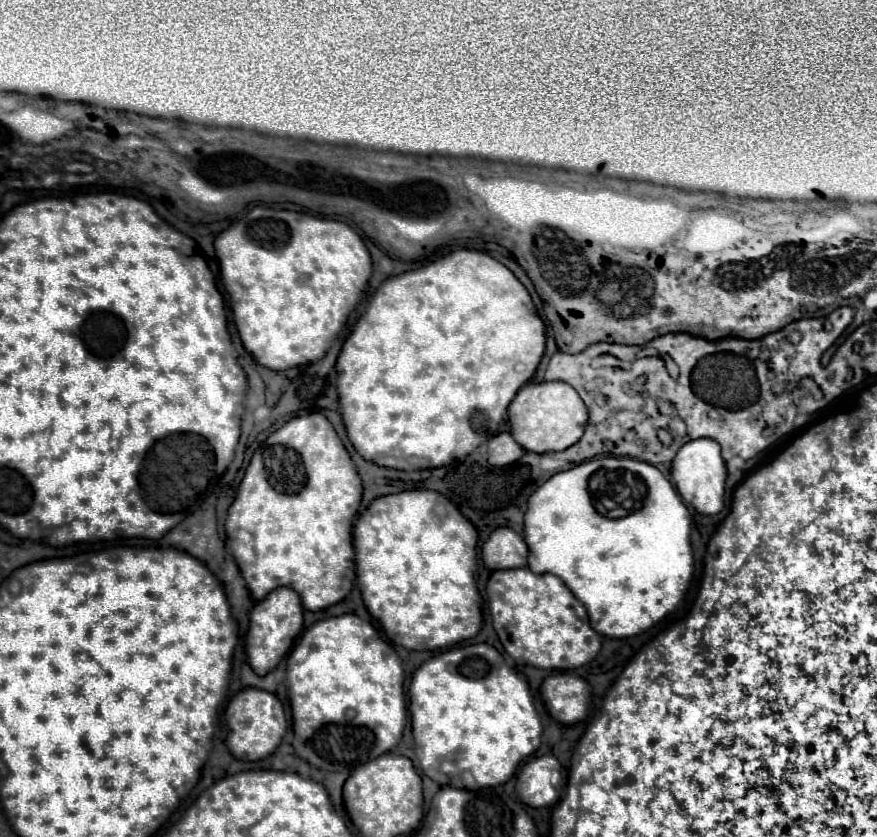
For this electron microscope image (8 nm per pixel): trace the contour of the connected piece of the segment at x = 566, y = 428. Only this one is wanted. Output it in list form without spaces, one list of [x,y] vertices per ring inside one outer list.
[[[562,381],[526,383],[508,407],[508,421],[512,437],[522,445],[522,449],[532,453],[550,453],[564,451],[582,437],[588,411],[576,389]]]

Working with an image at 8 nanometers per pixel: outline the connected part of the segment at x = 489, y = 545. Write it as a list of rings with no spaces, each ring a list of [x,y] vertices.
[[[498,527],[482,545],[482,561],[490,571],[526,567],[528,547],[516,531]]]

